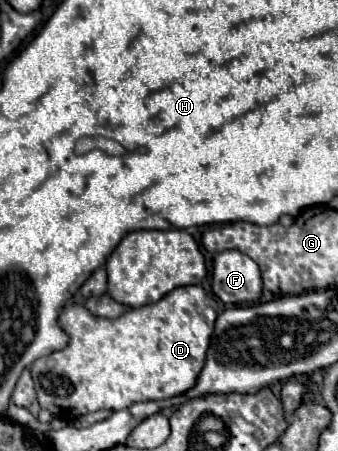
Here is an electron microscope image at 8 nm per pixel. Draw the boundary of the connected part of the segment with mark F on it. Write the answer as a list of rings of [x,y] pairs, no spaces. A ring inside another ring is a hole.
[[[240,250],[216,254],[212,290],[224,304],[252,304],[260,298],[262,278],[258,264]]]

